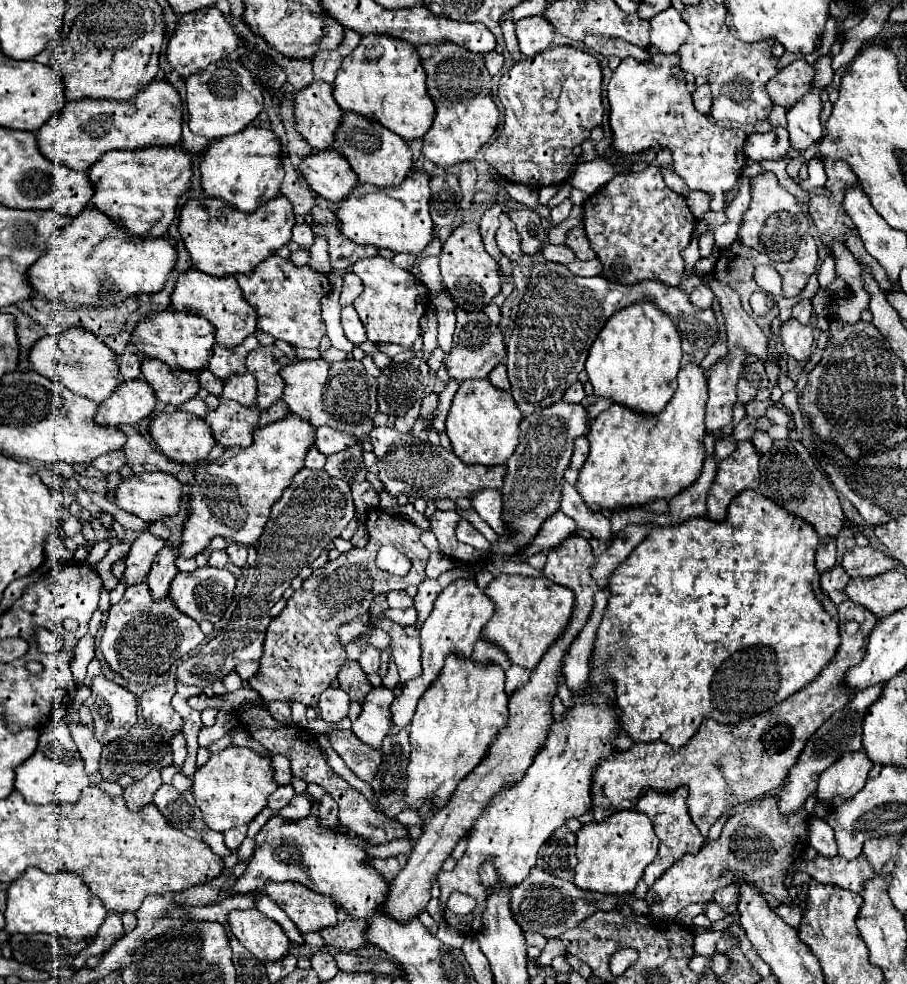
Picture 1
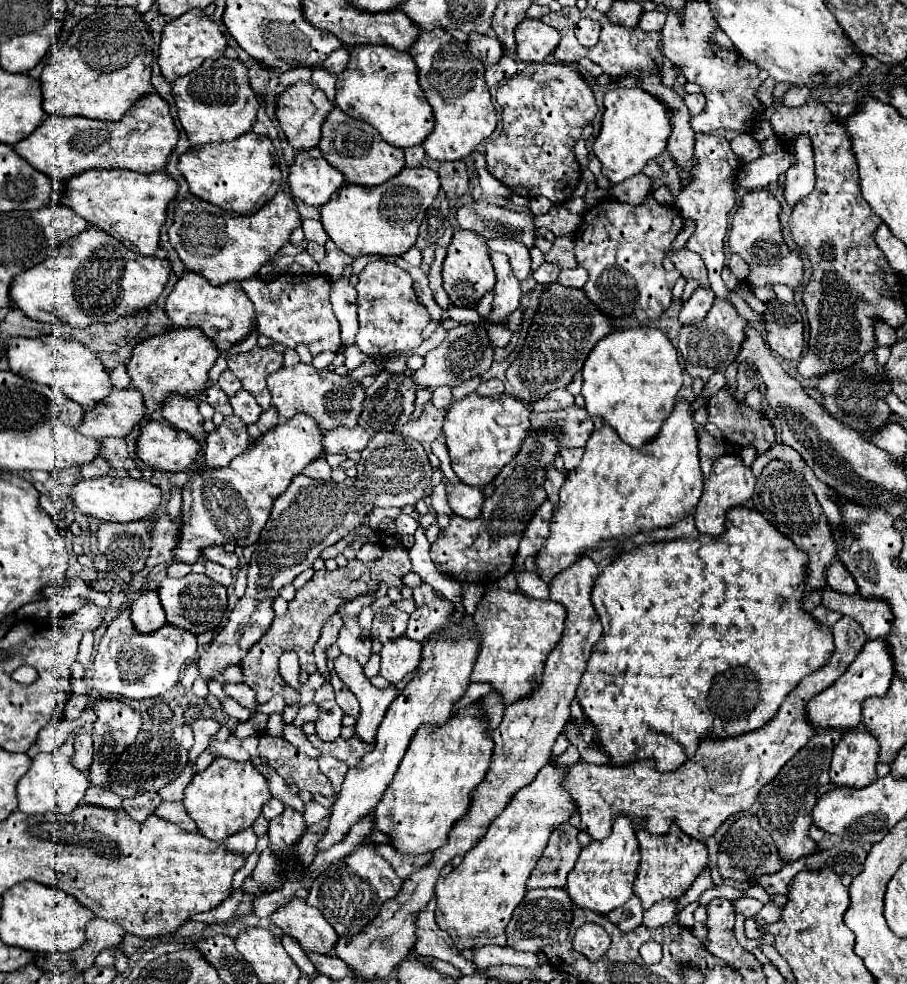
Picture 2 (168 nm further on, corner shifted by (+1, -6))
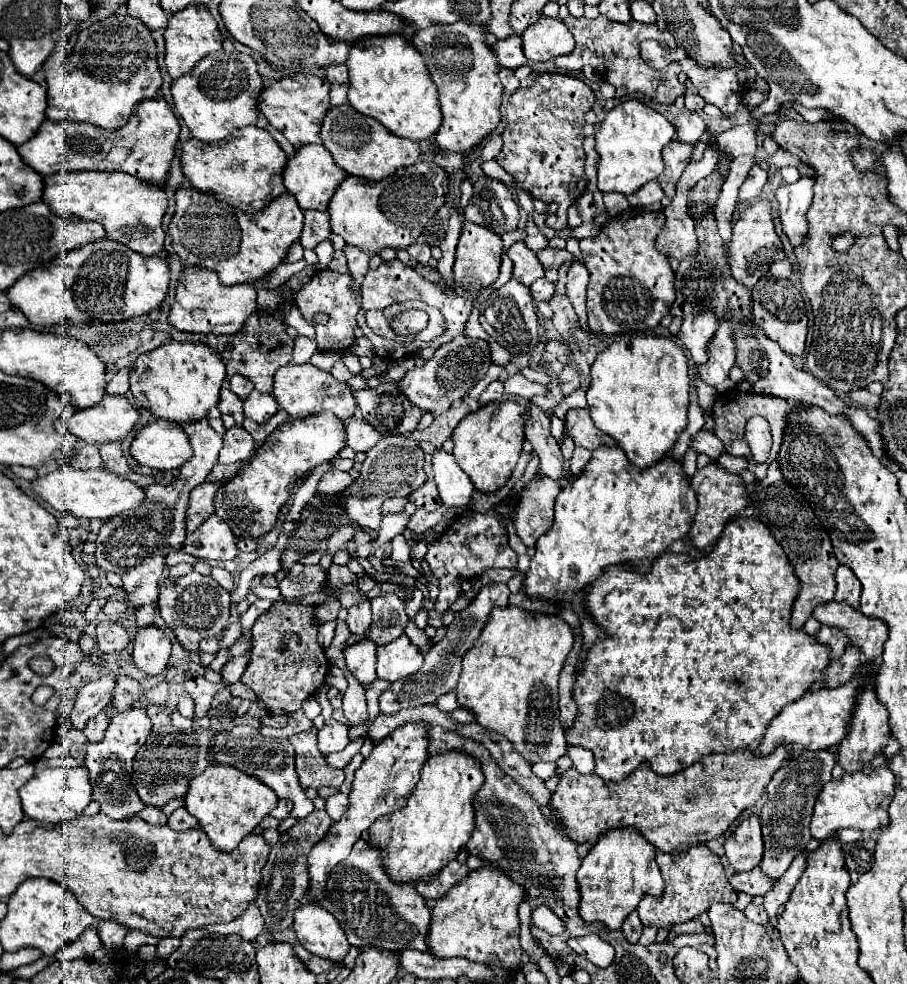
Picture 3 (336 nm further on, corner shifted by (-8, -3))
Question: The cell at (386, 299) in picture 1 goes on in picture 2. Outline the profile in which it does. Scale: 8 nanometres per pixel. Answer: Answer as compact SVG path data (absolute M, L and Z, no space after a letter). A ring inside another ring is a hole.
M374 261L368 263L358 275L358 319L360 329L356 345L368 357L388 357L392 353L404 353L422 343L422 331L432 321L428 311L418 303L412 277L394 263Z

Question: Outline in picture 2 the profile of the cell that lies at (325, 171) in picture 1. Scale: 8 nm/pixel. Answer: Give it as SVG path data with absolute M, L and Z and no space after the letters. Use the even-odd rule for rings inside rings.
M320 149L300 151L294 157L294 163L288 169L288 185L292 197L304 201L306 205L322 207L330 201L332 193L336 193L344 185L344 177L328 165L320 153Z

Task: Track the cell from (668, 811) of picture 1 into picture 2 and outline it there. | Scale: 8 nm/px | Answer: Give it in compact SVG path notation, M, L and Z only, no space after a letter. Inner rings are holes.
M672 827L668 835L648 835L648 831L638 831L638 843L642 853L642 863L634 881L634 895L642 901L642 909L650 909L660 899L678 899L696 877L708 867L708 849L702 841L696 841L682 833L678 827Z

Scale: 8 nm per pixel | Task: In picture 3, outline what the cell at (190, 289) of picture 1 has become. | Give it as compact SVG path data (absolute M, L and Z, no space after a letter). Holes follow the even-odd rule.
M187 266L179 278L175 302L171 304L169 324L183 332L201 334L237 334L247 318L257 310L257 290L253 284L223 286L217 274L209 268Z

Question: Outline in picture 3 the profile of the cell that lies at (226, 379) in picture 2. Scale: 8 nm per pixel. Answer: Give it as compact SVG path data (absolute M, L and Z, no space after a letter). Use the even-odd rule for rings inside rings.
M233 374L233 376L229 378L229 388L231 388L239 398L245 398L245 396L253 390L253 384L251 384L245 376Z

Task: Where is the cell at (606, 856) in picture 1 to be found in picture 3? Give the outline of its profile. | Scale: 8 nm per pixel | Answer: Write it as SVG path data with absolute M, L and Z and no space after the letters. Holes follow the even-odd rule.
M609 828L581 860L577 884L581 892L581 918L585 922L599 920L607 928L619 930L629 912L637 908L643 894L659 896L663 890L663 878L655 862L655 846L649 844L635 828Z

